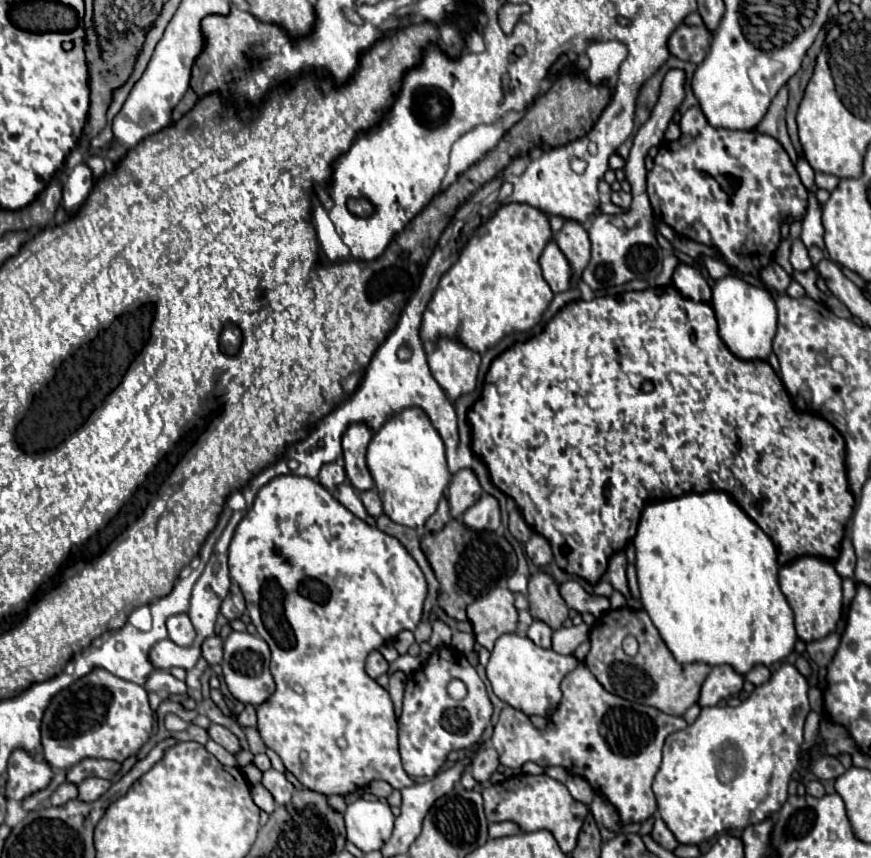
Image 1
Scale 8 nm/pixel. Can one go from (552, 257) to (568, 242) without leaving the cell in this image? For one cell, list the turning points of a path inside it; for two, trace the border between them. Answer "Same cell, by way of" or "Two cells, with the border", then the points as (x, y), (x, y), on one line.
Two cells, with the border (553, 240), (558, 243), (558, 247), (560, 247), (562, 253), (566, 255), (574, 268), (574, 285)

